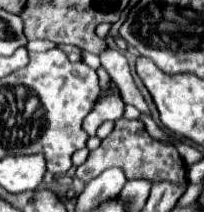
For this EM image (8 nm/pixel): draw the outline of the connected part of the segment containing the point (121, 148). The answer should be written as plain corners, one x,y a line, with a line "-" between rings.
119,118
115,122
115,130
101,142
101,146
97,150
93,150
89,154
89,158
85,160
85,164
81,164
77,168
77,178
83,182
93,180
95,176
99,176
103,170
107,168
123,168
127,180
133,178
145,178
149,182
173,182
173,184
185,184
187,178
187,168
183,158
179,156
177,148
171,144
163,144
153,140
143,122
141,120
127,120
127,118

